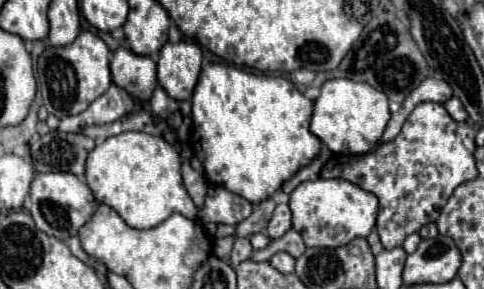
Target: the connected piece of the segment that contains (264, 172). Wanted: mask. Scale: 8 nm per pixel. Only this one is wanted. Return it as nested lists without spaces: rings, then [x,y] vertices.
[[[211,63],[205,65],[199,73],[191,97],[191,117],[193,117],[193,135],[191,149],[205,165],[205,177],[209,183],[223,185],[225,189],[245,197],[253,205],[271,197],[281,185],[291,179],[301,167],[311,163],[319,151],[321,141],[309,131],[313,101],[297,91],[297,87],[285,77],[271,75],[253,75],[241,71],[233,65]]]

